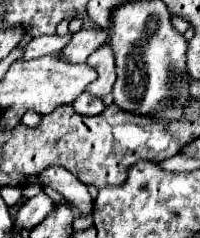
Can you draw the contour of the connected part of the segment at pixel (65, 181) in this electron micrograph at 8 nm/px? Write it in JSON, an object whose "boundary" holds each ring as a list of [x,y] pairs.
{"boundary":[[[58,165],[46,167],[40,173],[40,183],[56,189],[58,193],[62,193],[64,199],[72,207],[76,207],[82,215],[92,211],[92,197],[88,193],[88,187],[84,183],[80,183],[68,169],[58,167]]]}

